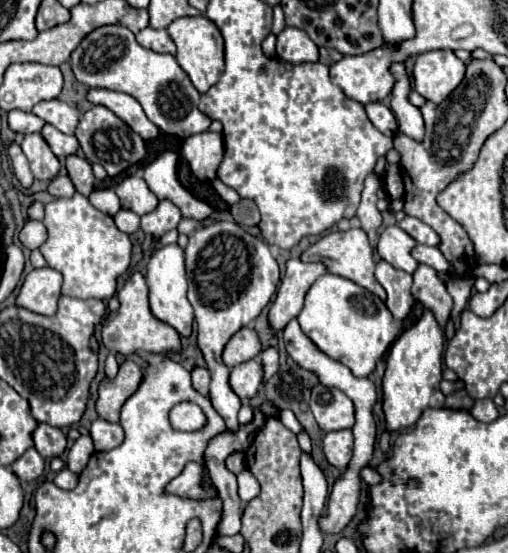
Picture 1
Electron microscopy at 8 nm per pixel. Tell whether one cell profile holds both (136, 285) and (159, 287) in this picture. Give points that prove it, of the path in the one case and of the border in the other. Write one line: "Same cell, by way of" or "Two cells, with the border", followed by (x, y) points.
Two cells, with the border (145, 275), (146, 283), (149, 287), (149, 304), (152, 315), (155, 315), (156, 319), (172, 325), (181, 337)

